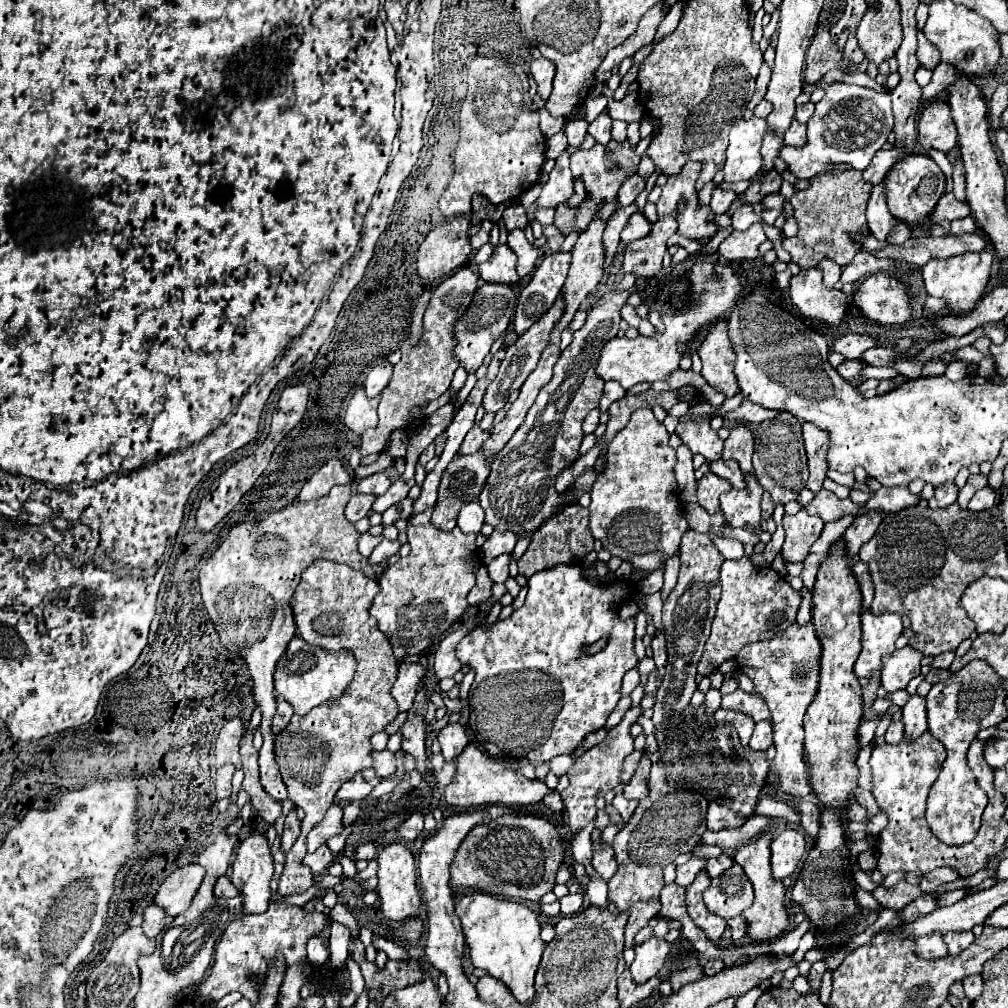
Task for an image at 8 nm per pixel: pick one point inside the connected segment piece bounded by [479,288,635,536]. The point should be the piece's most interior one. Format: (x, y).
(519, 496)

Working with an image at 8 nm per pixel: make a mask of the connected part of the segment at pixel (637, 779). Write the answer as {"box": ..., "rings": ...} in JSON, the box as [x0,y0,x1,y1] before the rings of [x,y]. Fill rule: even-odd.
{"box":[623,754,651,800],"rings":[[[643,754],[639,768],[635,770],[633,778],[629,784],[625,784],[623,788],[623,796],[629,800],[643,800],[645,796],[649,796],[649,788],[647,788],[647,778],[649,778],[649,770],[651,770],[651,758],[647,754]]]}

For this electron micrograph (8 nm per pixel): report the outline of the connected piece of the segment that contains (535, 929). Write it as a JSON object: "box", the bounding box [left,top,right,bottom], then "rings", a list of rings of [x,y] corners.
{"box":[455,892,545,1002],"rings":[[[481,892],[463,896],[455,912],[461,920],[473,966],[501,980],[517,1002],[531,1002],[535,998],[535,972],[545,948],[545,942],[539,938],[541,926],[537,922],[537,914],[521,902],[501,900]]]}

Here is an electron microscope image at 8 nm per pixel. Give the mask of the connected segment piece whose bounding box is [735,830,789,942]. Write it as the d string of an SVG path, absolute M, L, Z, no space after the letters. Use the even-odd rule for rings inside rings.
M765 832L763 836L759 836L757 840L753 840L751 844L745 844L737 850L735 854L735 862L743 866L745 874L749 876L751 884L753 884L753 890L755 890L755 902L749 910L741 912L745 924L747 924L747 934L751 936L753 942L767 942L771 938L777 938L781 936L787 926L789 926L789 910L787 910L787 898L785 898L785 886L775 882L771 874L771 838L773 838L773 832Z

